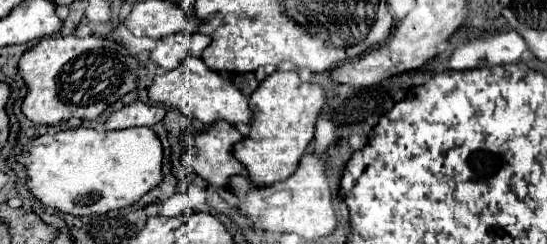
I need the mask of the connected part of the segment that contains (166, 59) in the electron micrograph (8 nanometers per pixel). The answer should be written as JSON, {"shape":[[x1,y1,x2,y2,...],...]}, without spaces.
{"shape":[[173,33,159,39,156,48,151,52,150,59,161,69,173,69,189,55,191,35,189,33]]}

